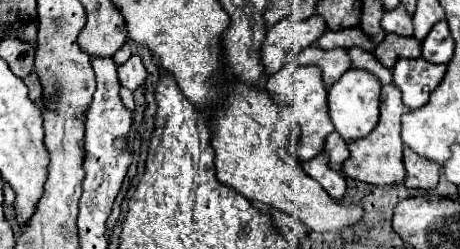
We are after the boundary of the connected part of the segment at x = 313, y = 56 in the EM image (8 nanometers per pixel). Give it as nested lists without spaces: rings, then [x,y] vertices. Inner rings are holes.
[[[316,45],[306,47],[294,59],[294,63],[298,63],[298,65],[318,65],[322,69],[322,77],[324,77],[326,87],[334,85],[352,67],[346,49],[328,49],[328,51],[324,51]]]

